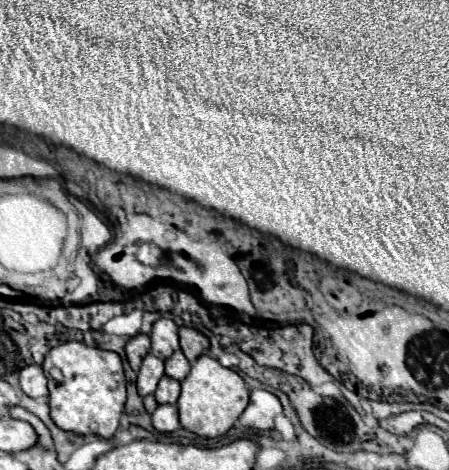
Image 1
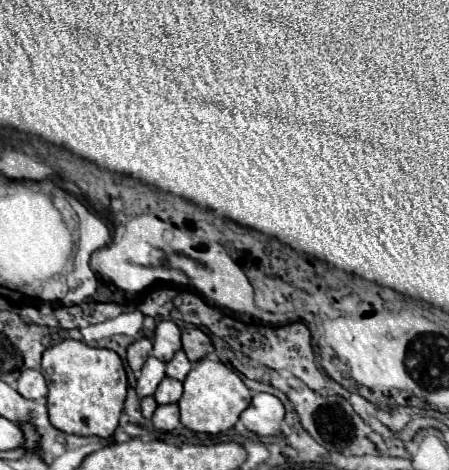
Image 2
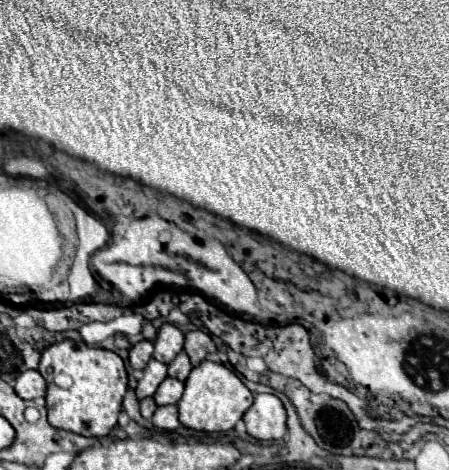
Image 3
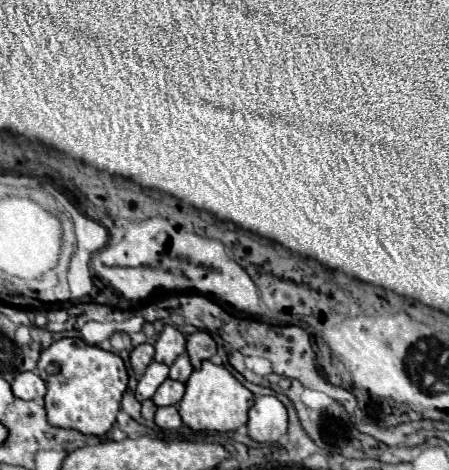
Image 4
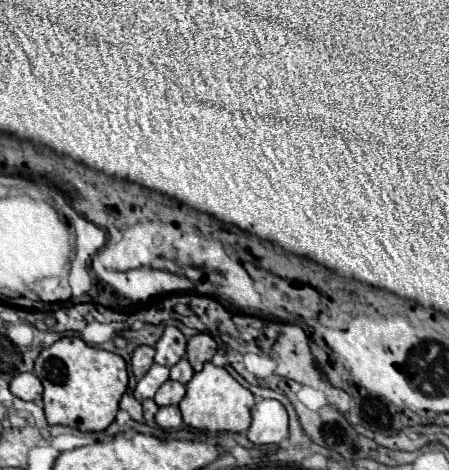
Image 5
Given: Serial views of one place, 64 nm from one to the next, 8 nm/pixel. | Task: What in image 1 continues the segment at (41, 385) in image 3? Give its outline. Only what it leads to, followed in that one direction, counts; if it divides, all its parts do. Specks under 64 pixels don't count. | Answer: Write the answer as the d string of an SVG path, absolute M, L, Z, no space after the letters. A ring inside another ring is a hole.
M28 366L20 372L20 388L30 398L46 398L48 396L48 380L40 366Z

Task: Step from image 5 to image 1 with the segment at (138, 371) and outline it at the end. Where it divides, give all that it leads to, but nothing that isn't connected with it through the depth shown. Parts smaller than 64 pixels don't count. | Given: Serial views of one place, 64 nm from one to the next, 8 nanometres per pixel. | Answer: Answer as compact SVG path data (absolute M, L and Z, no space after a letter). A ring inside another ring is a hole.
M138 334L126 344L126 358L128 358L128 364L132 366L132 370L140 368L142 360L148 352L150 352L150 336L146 336L146 334Z

